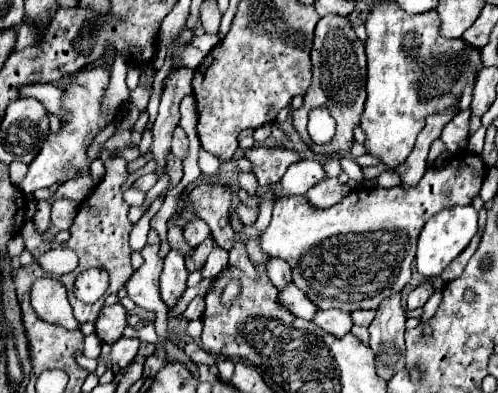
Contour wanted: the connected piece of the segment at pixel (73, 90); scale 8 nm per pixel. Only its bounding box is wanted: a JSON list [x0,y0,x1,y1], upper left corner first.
[20,66,112,194]

